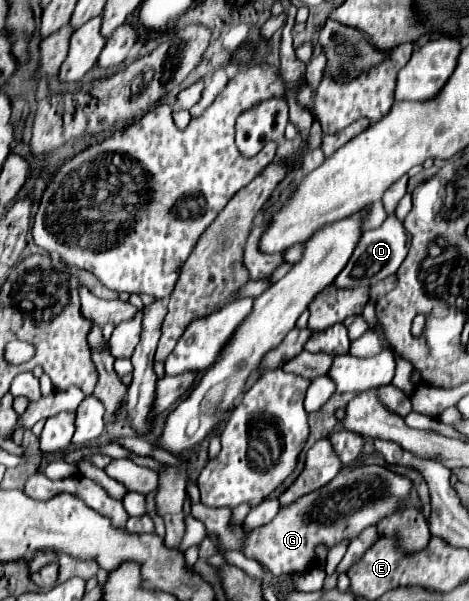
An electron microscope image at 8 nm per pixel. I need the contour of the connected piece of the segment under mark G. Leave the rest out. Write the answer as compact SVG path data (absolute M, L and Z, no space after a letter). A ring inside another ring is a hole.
M359 465L341 469L325 487L281 507L267 525L251 531L245 529L245 523L233 523L233 511L229 507L205 507L203 503L193 503L191 515L203 521L207 531L217 537L217 547L221 551L241 551L247 559L267 567L273 575L301 575L315 565L315 549L319 545L325 545L329 551L343 539L353 541L363 529L397 513L409 499L411 489L413 481L405 475L393 473L381 465Z

